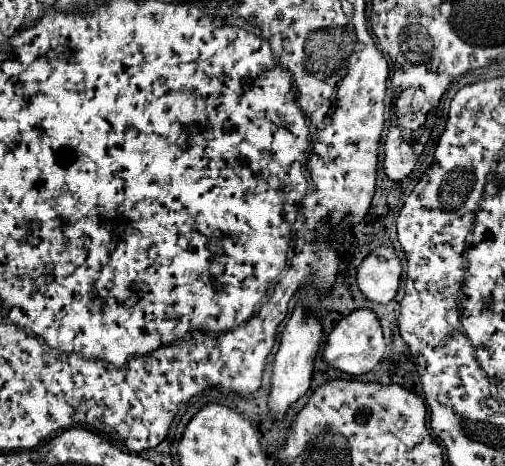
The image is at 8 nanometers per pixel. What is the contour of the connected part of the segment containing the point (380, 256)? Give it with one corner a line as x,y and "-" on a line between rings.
376,247
358,267
360,291
376,303
388,303
398,291
402,263
394,247

